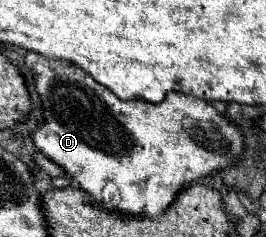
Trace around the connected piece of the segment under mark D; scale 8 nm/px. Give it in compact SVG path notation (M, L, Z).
M29 52L25 56L25 66L33 74L43 110L43 122L31 132L31 142L107 210L133 216L157 216L175 200L181 186L237 162L243 154L243 138L237 126L225 120L205 100L181 92L169 92L159 104L119 100L107 88L93 82L87 72L65 60L45 60Z

